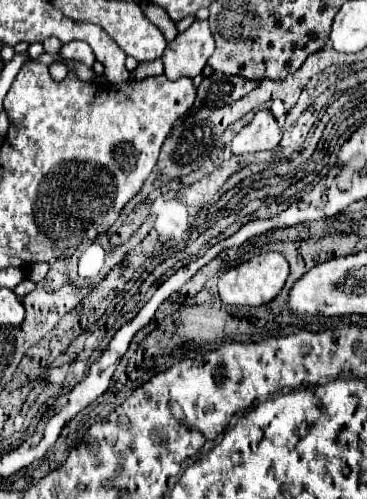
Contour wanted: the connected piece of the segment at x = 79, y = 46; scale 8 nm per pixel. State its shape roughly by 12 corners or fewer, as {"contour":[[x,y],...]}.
{"contour":[[68,42],[60,48],[66,60],[92,67],[96,58],[86,42]]}

